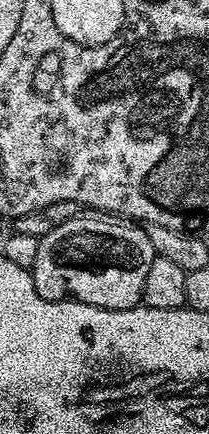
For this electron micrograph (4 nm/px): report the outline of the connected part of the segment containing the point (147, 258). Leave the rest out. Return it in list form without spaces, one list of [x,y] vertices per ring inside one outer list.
[[[105,217],[85,218],[68,219],[40,239],[39,257],[35,257],[35,265],[31,269],[35,289],[45,299],[73,300],[112,311],[138,306],[143,293],[143,280],[147,278],[147,269],[151,269],[151,261],[155,257],[151,241],[147,241],[147,233],[140,226],[125,221],[110,221]]]

